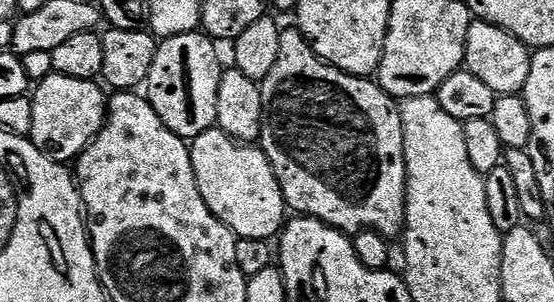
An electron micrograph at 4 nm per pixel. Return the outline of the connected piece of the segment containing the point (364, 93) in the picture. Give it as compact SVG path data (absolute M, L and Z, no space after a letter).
M284 28L280 32L279 38L281 39L281 48L277 50L277 63L273 63L273 71L269 71L269 75L261 83L263 130L259 136L259 141L263 154L267 156L273 171L277 175L286 208L295 215L315 217L318 221L324 221L325 224L333 226L334 229L342 229L348 235L362 233L365 229L373 229L385 238L398 238L407 223L407 160L403 146L403 124L399 114L399 105L384 89L380 89L374 80L354 77L345 71L341 71L336 65L322 61L298 28Z

